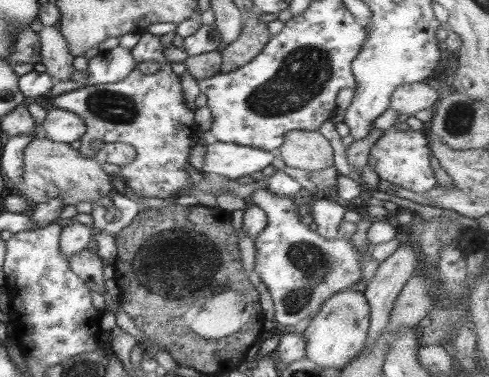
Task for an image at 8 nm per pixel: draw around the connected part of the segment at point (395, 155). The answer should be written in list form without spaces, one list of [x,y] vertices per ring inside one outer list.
[[[391,127],[385,130],[369,149],[367,163],[374,170],[378,179],[385,179],[408,191],[424,194],[436,185],[434,174],[428,164],[431,156],[425,131],[400,131]]]

